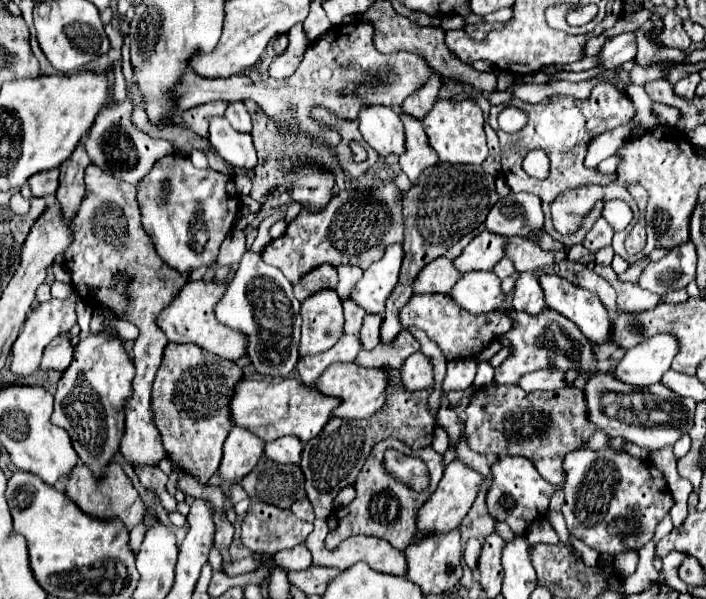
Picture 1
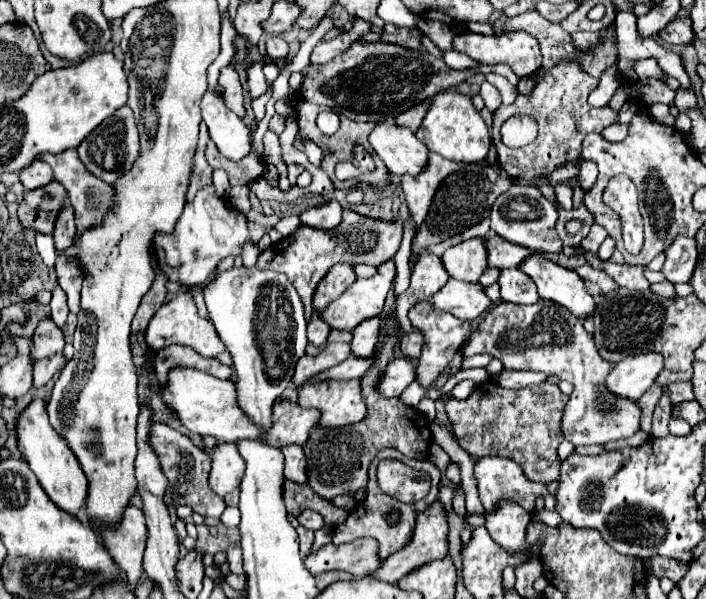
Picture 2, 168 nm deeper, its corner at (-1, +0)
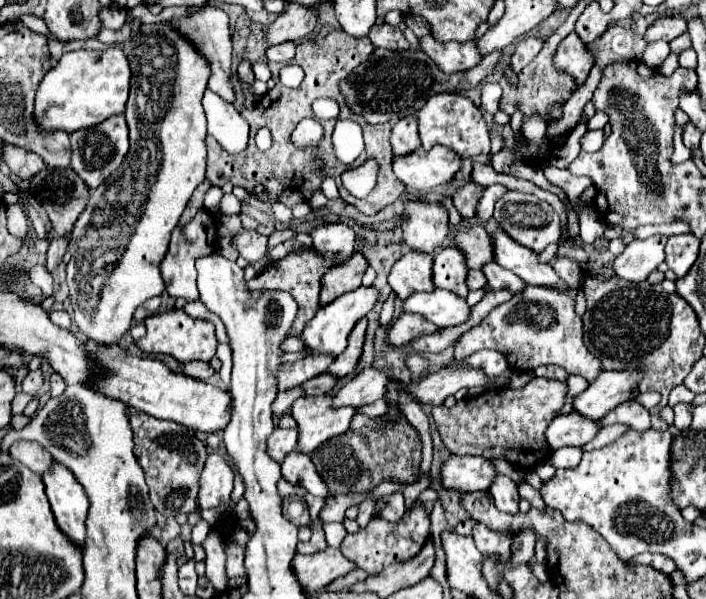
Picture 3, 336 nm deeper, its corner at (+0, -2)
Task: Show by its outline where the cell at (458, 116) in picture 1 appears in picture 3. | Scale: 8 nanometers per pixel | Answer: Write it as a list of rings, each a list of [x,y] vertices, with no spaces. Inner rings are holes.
[[[435,94],[435,98],[429,98],[425,106],[417,114],[419,120],[419,138],[425,150],[429,150],[435,144],[451,148],[461,158],[489,154],[491,138],[489,128],[483,120],[481,110],[463,94]]]

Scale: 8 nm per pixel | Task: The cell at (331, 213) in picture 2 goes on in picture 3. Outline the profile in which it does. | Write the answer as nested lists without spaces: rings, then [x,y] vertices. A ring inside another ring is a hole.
[[[329,222],[315,226],[309,236],[313,238],[313,248],[325,258],[345,262],[353,254],[355,232],[345,222]]]

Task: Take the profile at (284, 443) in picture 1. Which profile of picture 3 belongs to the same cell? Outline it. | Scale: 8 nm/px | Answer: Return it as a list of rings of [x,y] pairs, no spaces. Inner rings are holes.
[[[297,450],[287,454],[287,458],[281,464],[281,474],[289,484],[303,486],[313,496],[325,498],[329,494],[327,486],[319,478],[319,474],[317,474],[317,470],[307,454],[299,454]]]

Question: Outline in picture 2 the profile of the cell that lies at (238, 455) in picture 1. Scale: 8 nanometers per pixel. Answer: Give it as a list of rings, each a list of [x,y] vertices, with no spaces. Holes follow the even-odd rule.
[[[220,442],[214,452],[210,454],[210,490],[218,496],[226,496],[228,492],[236,490],[240,486],[240,480],[244,476],[244,460],[236,452],[236,444],[232,442]]]

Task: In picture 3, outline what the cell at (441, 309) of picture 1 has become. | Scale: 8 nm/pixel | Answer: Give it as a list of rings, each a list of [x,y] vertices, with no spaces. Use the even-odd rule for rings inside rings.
[[[403,312],[399,316],[399,320],[387,330],[387,344],[401,348],[411,338],[417,338],[423,334],[433,334],[435,328],[441,330],[439,326],[431,326],[431,322],[427,322],[427,318],[419,318],[419,314]]]

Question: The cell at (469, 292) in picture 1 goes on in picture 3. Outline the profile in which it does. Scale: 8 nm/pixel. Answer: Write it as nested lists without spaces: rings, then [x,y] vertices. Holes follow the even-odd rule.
[[[439,288],[433,292],[411,294],[403,302],[403,310],[417,312],[439,328],[463,324],[471,316],[471,308],[463,298],[459,298],[457,294],[451,294],[449,290],[439,290]]]

